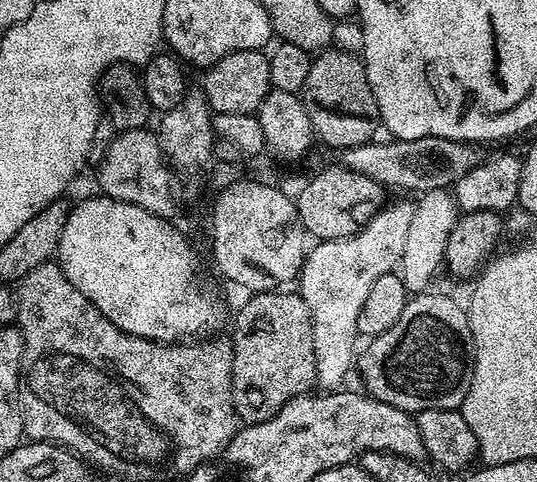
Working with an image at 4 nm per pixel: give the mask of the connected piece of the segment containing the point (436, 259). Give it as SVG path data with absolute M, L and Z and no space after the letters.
M447 189L430 190L423 192L417 199L417 205L413 206L412 219L408 225L407 240L404 245L404 253L400 264L400 274L409 294L423 294L436 271L443 266L447 249L448 237L455 227L459 217L458 205L453 194Z

